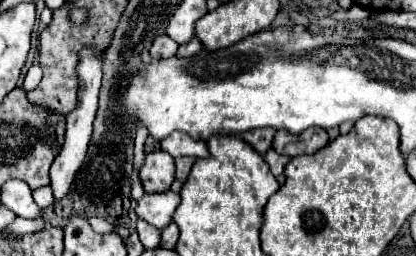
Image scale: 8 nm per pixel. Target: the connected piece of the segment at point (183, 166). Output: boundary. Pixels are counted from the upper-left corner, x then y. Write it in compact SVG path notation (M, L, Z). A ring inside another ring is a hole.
M177 157L175 159L175 181L171 185L171 191L175 191L175 193L181 191L193 163L195 163L195 157Z

